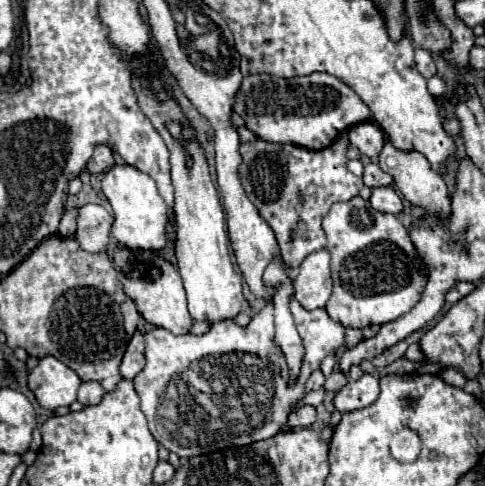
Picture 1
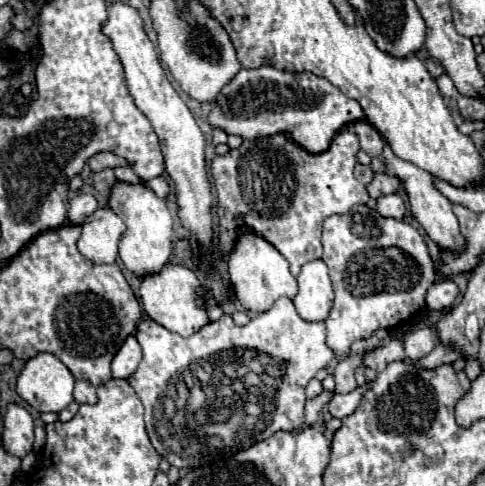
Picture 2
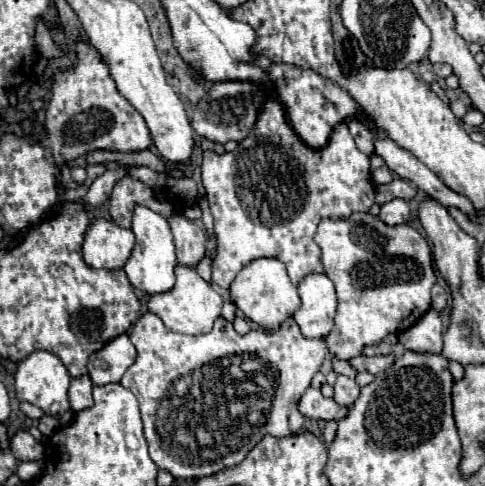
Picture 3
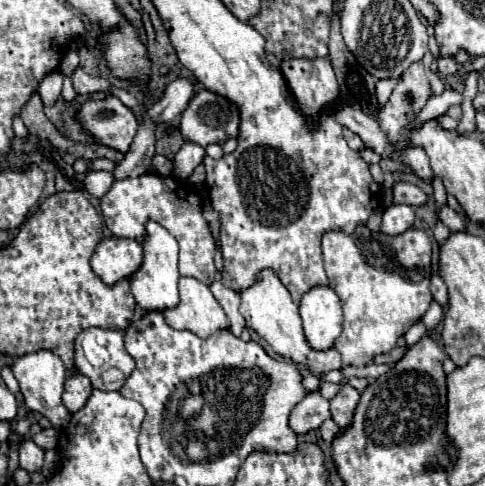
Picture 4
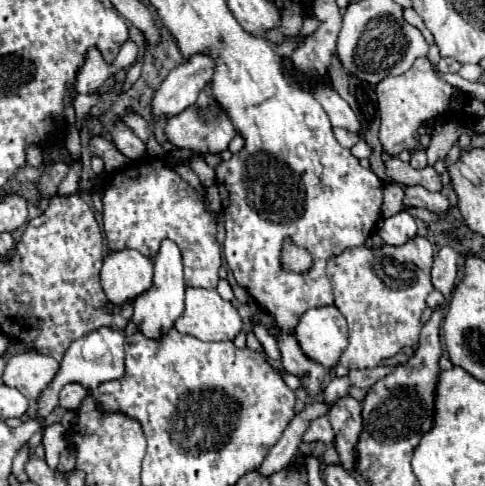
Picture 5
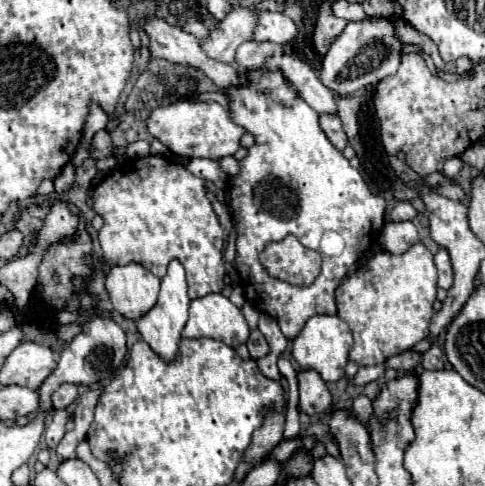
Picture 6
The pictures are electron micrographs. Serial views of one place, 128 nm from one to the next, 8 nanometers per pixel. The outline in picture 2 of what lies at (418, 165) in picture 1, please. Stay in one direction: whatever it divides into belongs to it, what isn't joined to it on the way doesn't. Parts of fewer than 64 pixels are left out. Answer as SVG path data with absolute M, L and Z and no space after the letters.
M388 144L384 146L382 158L384 158L384 164L386 164L386 174L396 176L396 178L402 182L402 186L404 186L404 190L406 190L406 194L408 194L410 210L412 210L414 218L424 226L424 230L428 232L428 236L430 236L440 248L450 248L450 250L454 250L454 252L464 250L466 240L462 238L462 234L460 234L460 230L458 230L458 220L456 220L456 216L454 216L454 212L452 212L452 202L436 188L436 184L434 184L434 182L436 182L436 176L434 176L434 174L428 174L428 172L424 172L424 170L420 170L420 168L416 168L414 164L406 162L406 160L400 160L398 156L394 156L394 152L392 152L392 148L390 148Z

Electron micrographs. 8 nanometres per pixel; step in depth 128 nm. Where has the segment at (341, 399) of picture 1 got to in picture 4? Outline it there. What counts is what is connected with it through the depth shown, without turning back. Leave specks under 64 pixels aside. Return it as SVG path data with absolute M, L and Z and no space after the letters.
M308 392L308 396L310 398L304 398L294 406L290 416L292 430L298 434L308 430L318 430L320 424L332 416L330 404L326 398L322 398L320 392Z

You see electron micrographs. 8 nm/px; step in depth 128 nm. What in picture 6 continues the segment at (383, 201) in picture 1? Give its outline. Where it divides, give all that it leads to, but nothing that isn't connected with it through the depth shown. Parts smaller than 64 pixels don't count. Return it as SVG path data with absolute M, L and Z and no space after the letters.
M386 222L382 228L382 246L392 254L404 254L414 242L418 242L416 226L406 222Z

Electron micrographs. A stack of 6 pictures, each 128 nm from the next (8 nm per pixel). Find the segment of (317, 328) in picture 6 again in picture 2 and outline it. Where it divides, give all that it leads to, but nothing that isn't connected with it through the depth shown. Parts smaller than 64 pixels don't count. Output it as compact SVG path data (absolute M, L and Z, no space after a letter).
M324 260L306 262L298 274L298 294L294 296L296 312L308 322L324 322L328 318L332 300L334 292Z

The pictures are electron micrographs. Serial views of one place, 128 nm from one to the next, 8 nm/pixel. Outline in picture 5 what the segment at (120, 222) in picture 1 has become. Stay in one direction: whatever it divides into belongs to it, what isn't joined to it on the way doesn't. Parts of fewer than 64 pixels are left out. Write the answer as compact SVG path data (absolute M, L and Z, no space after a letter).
M162 240L158 254L152 258L154 262L154 278L152 286L142 292L134 300L134 316L132 320L136 326L148 336L148 338L160 338L164 330L170 330L174 326L174 320L184 312L184 278L182 278L182 254L172 240Z

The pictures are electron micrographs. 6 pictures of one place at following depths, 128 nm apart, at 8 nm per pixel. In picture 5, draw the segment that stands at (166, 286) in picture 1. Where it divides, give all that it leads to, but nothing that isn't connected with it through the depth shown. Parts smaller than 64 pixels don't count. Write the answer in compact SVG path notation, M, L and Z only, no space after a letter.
M186 288L186 308L174 322L180 334L196 336L198 340L234 340L244 328L238 310L222 300L216 290Z

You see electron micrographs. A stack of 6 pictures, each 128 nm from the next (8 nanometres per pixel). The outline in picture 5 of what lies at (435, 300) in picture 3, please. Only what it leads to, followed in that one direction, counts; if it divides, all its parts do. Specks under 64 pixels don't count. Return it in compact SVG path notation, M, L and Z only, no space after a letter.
M442 246L438 256L434 258L432 266L432 284L436 290L444 294L448 300L452 294L452 288L458 278L458 264L460 264L460 254L452 246Z

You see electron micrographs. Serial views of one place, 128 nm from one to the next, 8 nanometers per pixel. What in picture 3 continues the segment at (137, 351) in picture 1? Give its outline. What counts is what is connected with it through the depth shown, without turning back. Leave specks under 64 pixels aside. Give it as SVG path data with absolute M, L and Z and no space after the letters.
M128 334L118 336L116 340L112 340L110 344L106 344L100 350L100 358L104 358L104 362L108 364L106 368L96 368L92 364L88 364L90 368L90 378L94 384L110 384L110 382L120 382L120 378L124 376L124 372L134 364L136 360L136 348L130 342Z

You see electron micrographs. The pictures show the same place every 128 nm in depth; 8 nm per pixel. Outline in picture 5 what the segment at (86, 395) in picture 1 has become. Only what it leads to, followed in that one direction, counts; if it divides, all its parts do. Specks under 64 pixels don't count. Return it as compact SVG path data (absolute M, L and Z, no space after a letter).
M66 384L62 388L62 392L60 392L60 406L66 408L66 410L76 410L82 404L86 394L88 394L88 390L84 386L80 386L80 384Z

